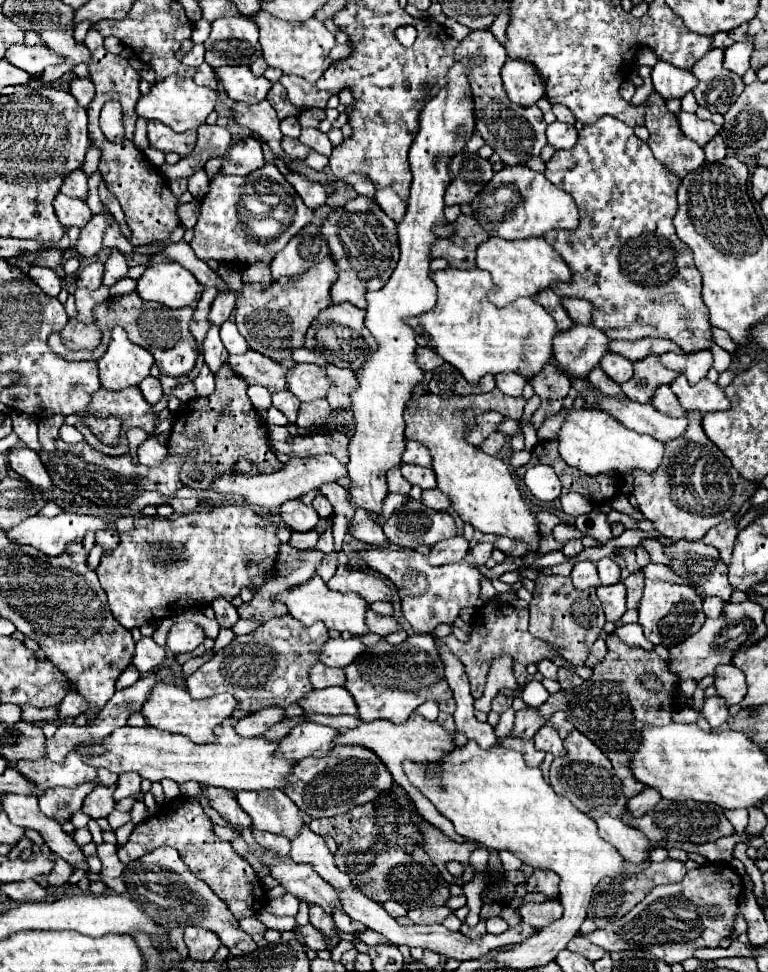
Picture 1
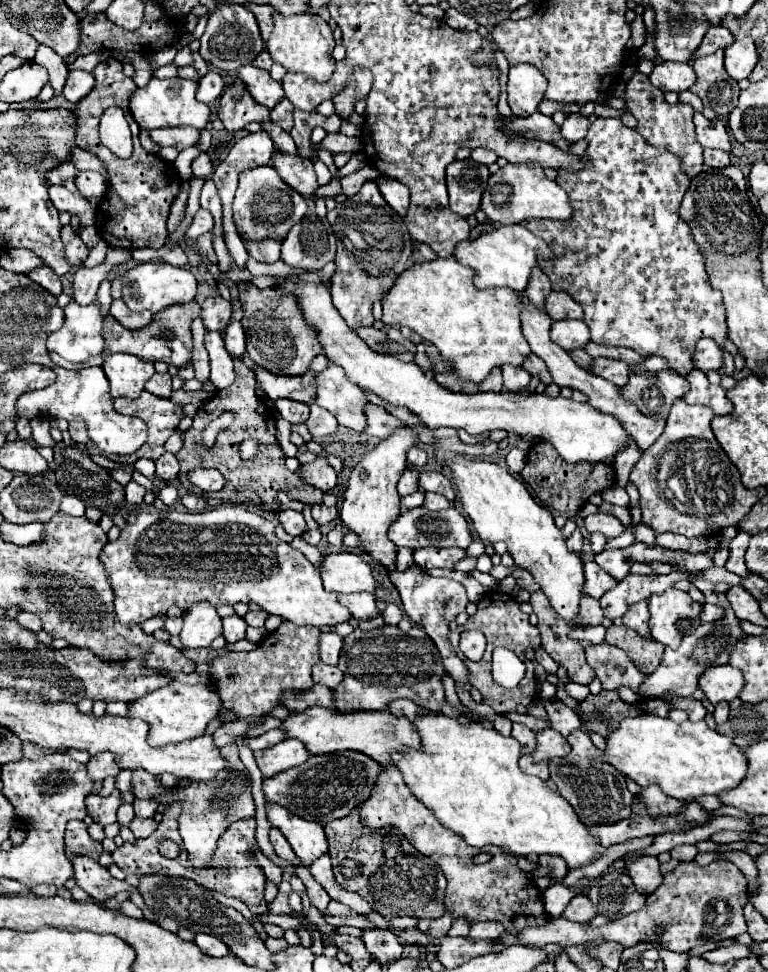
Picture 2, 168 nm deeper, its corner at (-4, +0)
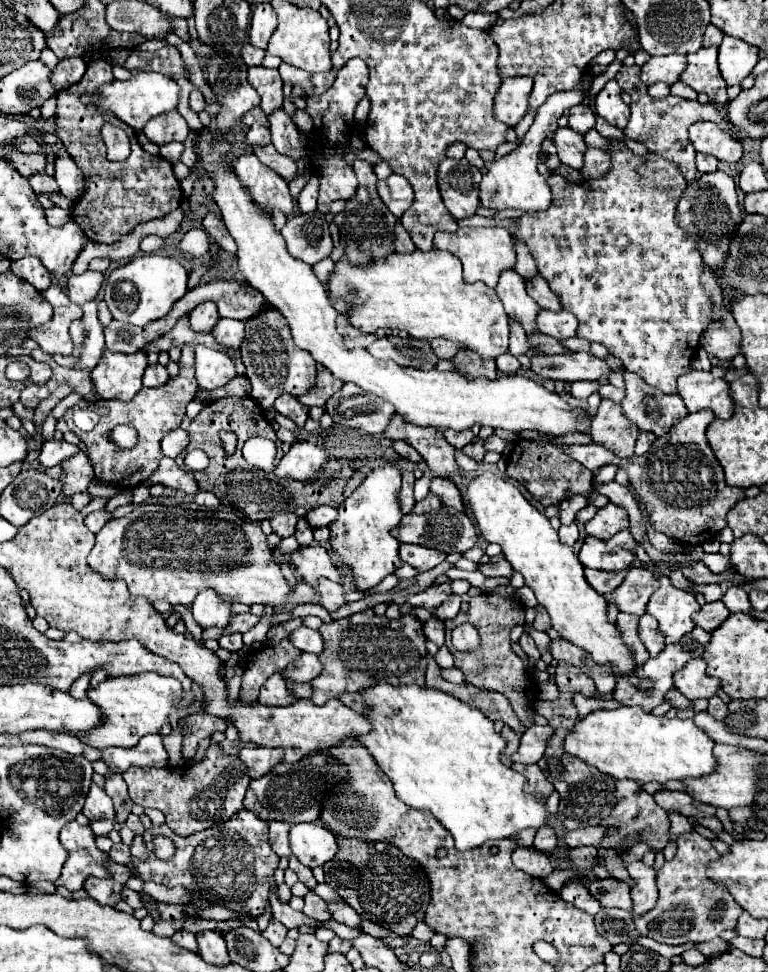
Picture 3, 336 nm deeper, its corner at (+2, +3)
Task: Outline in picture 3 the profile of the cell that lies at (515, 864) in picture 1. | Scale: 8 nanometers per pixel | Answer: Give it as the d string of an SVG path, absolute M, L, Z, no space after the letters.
M518 846L512 854L512 862L514 862L516 868L520 868L526 874L532 874L536 878L544 878L554 870L552 864L550 864L550 858L542 852L536 852L534 848Z

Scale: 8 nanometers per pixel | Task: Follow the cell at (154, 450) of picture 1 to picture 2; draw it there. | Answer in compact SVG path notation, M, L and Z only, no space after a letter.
M164 453L158 461L156 461L156 477L160 481L174 481L178 479L178 471L180 471L180 463L172 453Z

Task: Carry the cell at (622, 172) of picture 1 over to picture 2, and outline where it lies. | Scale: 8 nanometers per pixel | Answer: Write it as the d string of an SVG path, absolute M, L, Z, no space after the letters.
M598 117L592 125L590 125L590 131L586 135L586 139L590 141L588 149L586 149L586 157L590 159L588 161L588 167L584 171L578 171L578 173L566 173L566 171L560 171L558 173L558 179L556 183L568 191L568 201L572 203L572 217L566 219L566 221L538 221L538 219L532 219L532 221L524 221L524 227L528 231L532 231L534 235L542 237L548 247L552 249L554 253L554 261L552 261L552 267L548 271L548 277L550 283L552 283L552 289L556 291L566 291L574 301L578 301L584 309L584 323L588 325L590 329L590 339L594 343L604 343L604 345L620 345L620 347L630 347L634 349L636 353L640 353L642 357L652 357L652 355L658 355L662 359L666 359L668 363L668 369L676 371L678 375L686 377L688 371L694 369L692 365L692 355L694 355L694 349L696 349L696 343L702 339L702 337L712 337L716 339L716 343L724 345L724 339L726 339L726 315L724 315L724 305L722 305L722 295L720 291L712 289L710 285L710 279L706 275L706 269L704 269L704 257L700 255L694 239L692 239L692 233L690 233L690 227L684 219L680 219L680 201L690 185L690 179L688 175L682 171L680 167L680 159L676 155L672 155L670 151L666 149L658 149L654 145L648 145L634 129L628 129L626 125L622 125L620 119L614 119L614 117Z

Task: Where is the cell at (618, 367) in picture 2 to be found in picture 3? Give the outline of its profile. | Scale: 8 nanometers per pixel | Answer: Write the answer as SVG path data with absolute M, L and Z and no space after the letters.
M568 352L560 356L536 354L532 356L532 370L544 380L600 380L608 378L614 370L600 358L586 352Z

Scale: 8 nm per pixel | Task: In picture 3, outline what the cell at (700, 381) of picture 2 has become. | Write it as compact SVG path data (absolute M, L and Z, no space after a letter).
M690 370L686 376L678 378L678 394L684 398L688 412L710 408L716 418L730 418L734 404L730 400L728 382L714 378L710 372Z

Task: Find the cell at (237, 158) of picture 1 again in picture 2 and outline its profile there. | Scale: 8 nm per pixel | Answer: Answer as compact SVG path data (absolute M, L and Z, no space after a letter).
M266 131L250 133L238 139L230 147L226 159L220 161L220 165L212 175L212 181L222 201L224 219L232 217L232 199L234 199L234 189L238 187L238 175L250 167L268 165L272 153L274 153L274 143Z

